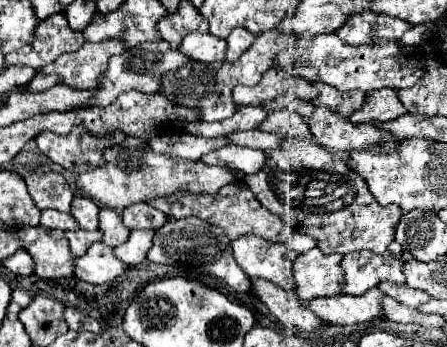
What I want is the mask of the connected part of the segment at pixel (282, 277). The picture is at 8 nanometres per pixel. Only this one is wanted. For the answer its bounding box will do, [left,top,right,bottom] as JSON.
[232,235,296,291]

